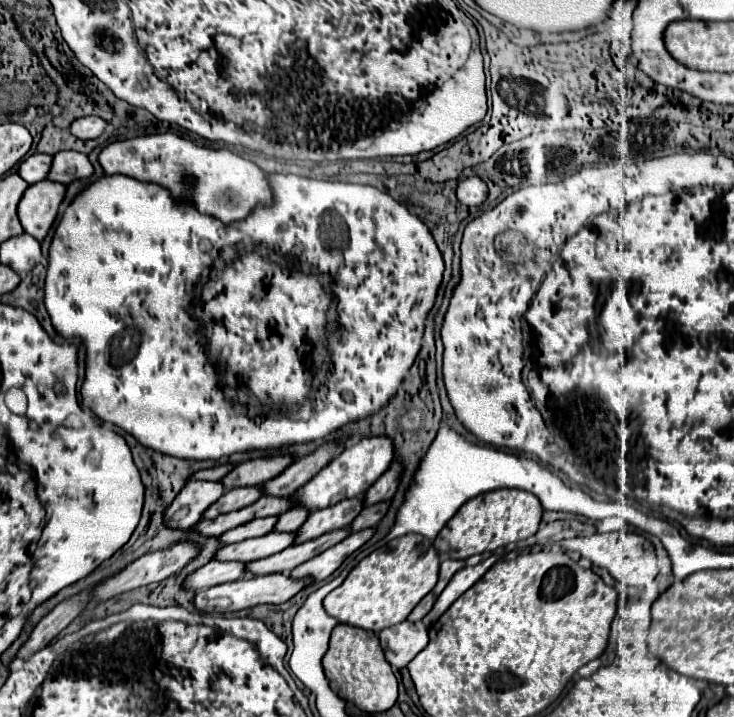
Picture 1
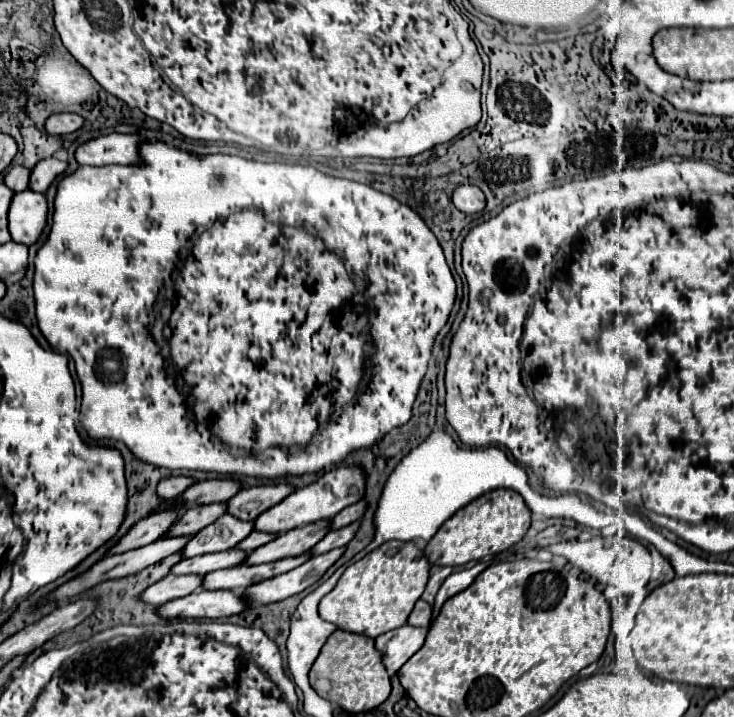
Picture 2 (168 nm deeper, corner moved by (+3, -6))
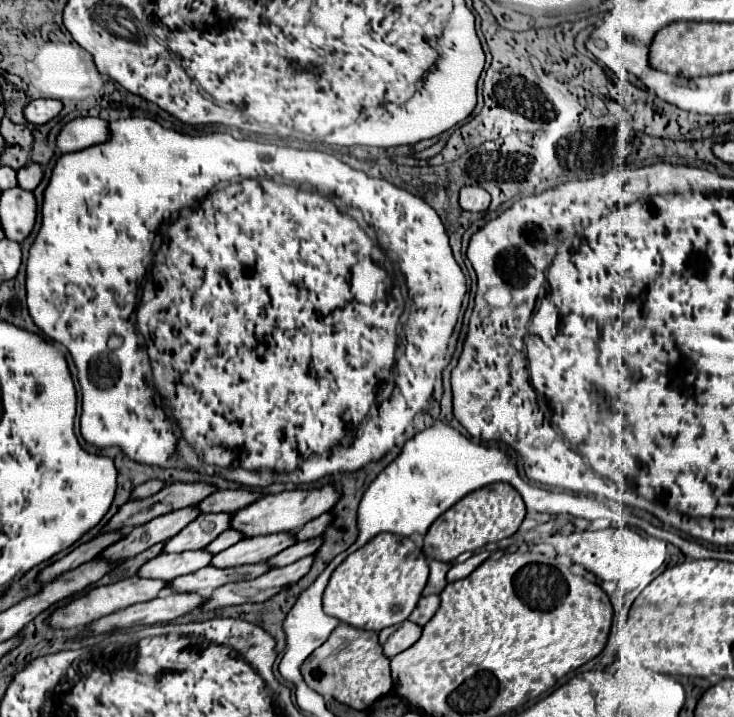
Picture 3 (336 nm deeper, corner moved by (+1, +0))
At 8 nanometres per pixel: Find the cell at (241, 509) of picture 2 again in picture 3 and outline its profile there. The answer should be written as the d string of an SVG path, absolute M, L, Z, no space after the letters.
M247 489L215 491L213 495L209 495L209 499L199 503L199 509L203 513L237 513L261 497L263 497L261 493L247 491Z

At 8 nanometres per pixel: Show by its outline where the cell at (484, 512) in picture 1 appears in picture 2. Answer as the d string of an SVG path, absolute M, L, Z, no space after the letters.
M495 489L471 501L451 519L447 519L447 523L443 523L443 527L427 543L425 555L431 565L465 565L485 555L501 553L507 547L519 543L525 537L529 525L531 511L527 509L523 497L513 489Z

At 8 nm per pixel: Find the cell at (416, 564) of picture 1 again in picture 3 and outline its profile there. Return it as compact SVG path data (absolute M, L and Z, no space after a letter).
M379 533L365 547L351 553L331 575L323 593L323 611L357 629L381 631L405 621L415 609L429 577L429 565L409 537Z

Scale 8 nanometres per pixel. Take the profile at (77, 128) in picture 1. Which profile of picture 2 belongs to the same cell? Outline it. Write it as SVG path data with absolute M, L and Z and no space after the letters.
M55 113L51 117L47 117L45 121L45 131L49 135L65 135L65 133L73 133L83 125L83 117L75 115L75 113Z

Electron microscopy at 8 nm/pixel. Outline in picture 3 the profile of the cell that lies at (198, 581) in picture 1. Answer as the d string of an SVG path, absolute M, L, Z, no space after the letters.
M131 577L131 579L123 579L119 583L113 583L113 585L107 585L107 587L95 587L91 589L85 597L79 597L75 601L71 601L67 607L55 611L51 617L49 617L49 623L53 623L53 627L63 627L63 629L73 629L77 625L87 625L95 619L101 619L113 611L119 611L119 609L125 609L125 607L131 607L135 603L143 603L143 601L149 601L153 597L157 597L163 589L167 589L169 583L165 581L157 581L157 579L141 579L141 577Z

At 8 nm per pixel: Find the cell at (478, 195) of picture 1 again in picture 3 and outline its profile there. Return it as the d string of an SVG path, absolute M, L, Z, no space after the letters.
M467 185L461 189L461 197L459 197L459 205L465 211L485 211L491 203L491 197L485 189L481 189L479 185Z

